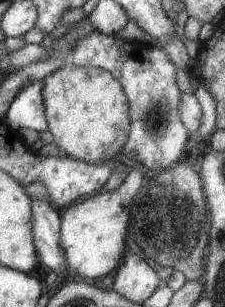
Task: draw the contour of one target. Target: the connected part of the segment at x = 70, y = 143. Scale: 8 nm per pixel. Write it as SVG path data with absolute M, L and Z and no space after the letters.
M68 61L43 83L47 130L53 134L53 143L61 152L94 165L110 163L113 157L122 153L130 135L129 103L121 85L107 71L93 67L81 68Z

